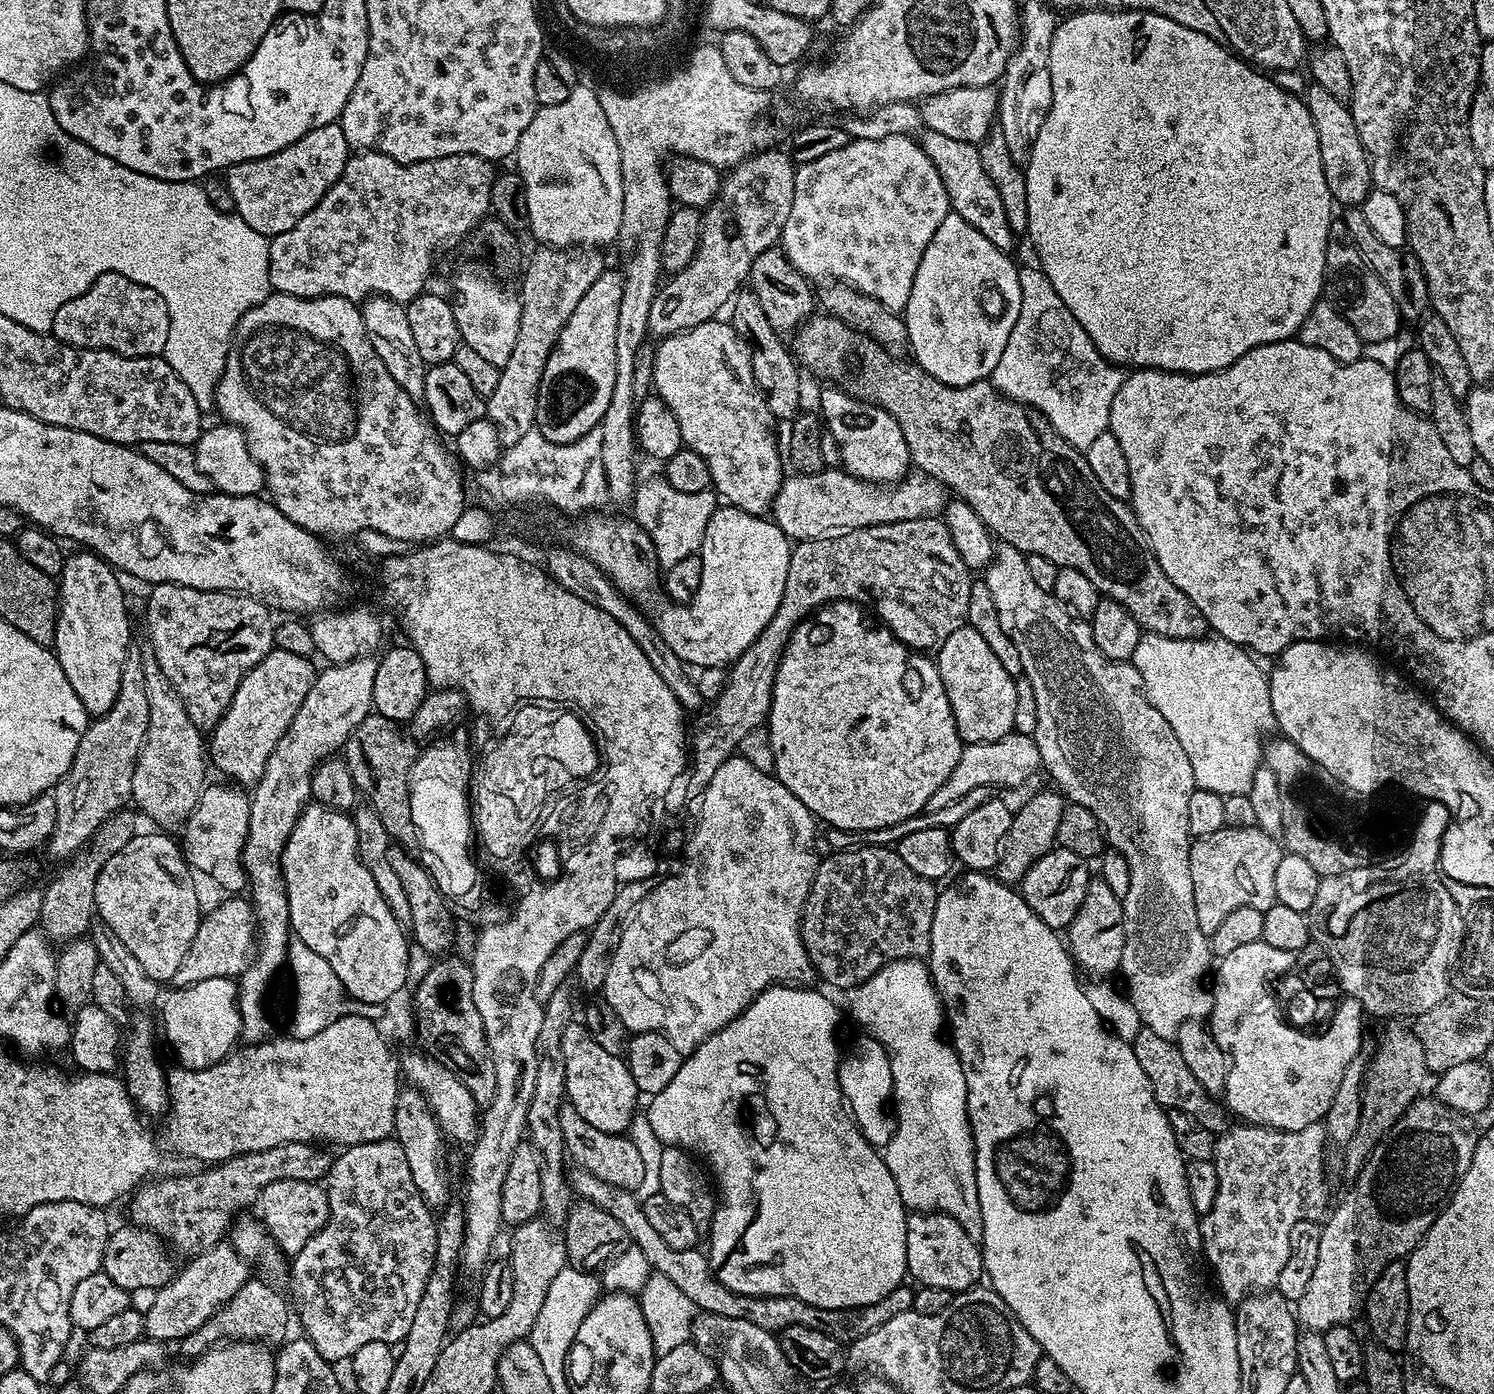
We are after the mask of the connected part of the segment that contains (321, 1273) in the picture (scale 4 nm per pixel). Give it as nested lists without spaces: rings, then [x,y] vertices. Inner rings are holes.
[[[389,1138],[378,1142],[354,1144],[345,1147],[341,1152],[344,1153],[333,1159],[332,1168],[326,1177],[326,1191],[330,1206],[326,1226],[322,1226],[322,1230],[318,1230],[318,1234],[314,1234],[314,1238],[310,1238],[310,1242],[306,1242],[306,1246],[302,1246],[302,1250],[298,1250],[298,1254],[290,1260],[292,1288],[296,1291],[297,1298],[301,1300],[300,1324],[304,1327],[303,1335],[318,1350],[318,1354],[322,1354],[322,1358],[329,1362],[347,1361],[355,1352],[362,1350],[366,1342],[382,1342],[396,1346],[406,1338],[406,1334],[410,1334],[410,1325],[413,1324],[414,1314],[418,1311],[418,1302],[422,1302],[422,1290],[426,1290],[426,1282],[430,1278],[436,1253],[437,1217],[428,1201],[422,1198],[418,1186],[414,1184],[414,1174],[410,1172],[410,1165],[406,1162],[406,1154],[402,1152],[400,1143],[395,1138]]]

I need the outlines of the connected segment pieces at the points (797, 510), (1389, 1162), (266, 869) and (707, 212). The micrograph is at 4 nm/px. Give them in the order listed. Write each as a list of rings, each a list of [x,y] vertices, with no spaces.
[[[825,468],[823,472],[809,476],[789,475],[774,498],[770,516],[789,541],[799,542],[821,540],[823,536],[839,534],[850,528],[869,528],[875,524],[935,517],[945,503],[944,485],[931,476],[909,474],[895,486],[881,486],[868,484],[840,468]]]
[[[1421,1098],[1413,1102],[1402,1118],[1398,1118],[1392,1129],[1376,1143],[1362,1170],[1354,1177],[1353,1184],[1356,1185],[1345,1194],[1344,1201],[1336,1209],[1333,1207],[1327,1213],[1323,1221],[1322,1243],[1318,1245],[1314,1275],[1306,1285],[1306,1294],[1302,1294],[1302,1298],[1294,1304],[1294,1315],[1307,1331],[1323,1334],[1330,1328],[1347,1325],[1355,1316],[1359,1317],[1368,1292],[1374,1282],[1378,1282],[1382,1270],[1396,1260],[1412,1255],[1420,1239],[1428,1233],[1440,1211],[1456,1193],[1466,1170],[1470,1170],[1478,1139],[1477,1129],[1472,1129],[1471,1122],[1467,1115],[1448,1108],[1440,1099]]]
[[[375,655],[360,656],[356,660],[351,660],[345,664],[334,664],[325,667],[325,672],[321,671],[316,677],[316,681],[310,686],[310,694],[306,694],[306,698],[302,698],[302,706],[298,706],[298,714],[294,714],[294,718],[290,722],[290,726],[286,726],[286,734],[282,734],[282,738],[278,738],[278,746],[274,746],[274,754],[270,754],[270,758],[266,758],[266,770],[262,770],[262,778],[256,783],[250,792],[249,802],[249,832],[246,834],[245,846],[242,855],[242,865],[245,870],[247,879],[250,881],[250,903],[252,905],[252,913],[256,915],[256,943],[254,945],[254,955],[249,960],[246,970],[240,973],[238,977],[238,999],[240,1001],[240,1035],[243,1043],[248,1046],[262,1044],[273,1035],[272,1032],[272,1016],[268,1013],[268,991],[272,988],[272,983],[276,980],[276,975],[280,971],[285,971],[288,963],[288,944],[290,937],[293,935],[292,923],[290,922],[290,906],[286,892],[286,882],[284,881],[284,871],[280,865],[280,859],[284,853],[286,842],[290,838],[290,834],[294,830],[294,826],[298,822],[298,818],[304,813],[304,809],[308,807],[312,800],[312,787],[310,786],[310,778],[314,774],[314,770],[323,762],[323,760],[331,757],[333,754],[339,753],[343,749],[344,743],[350,738],[350,734],[358,727],[363,720],[373,711],[372,691],[374,690],[374,674],[376,673]]]
[[[776,151],[757,152],[756,155],[736,165],[723,177],[715,200],[703,209],[700,245],[696,248],[690,266],[675,273],[669,279],[672,280],[669,284],[661,283],[656,296],[652,299],[648,331],[653,337],[673,336],[707,320],[717,319],[721,315],[720,311],[723,310],[724,303],[726,308],[729,301],[745,287],[754,258],[758,258],[762,250],[774,248],[780,244],[780,235],[786,226],[786,218],[790,218],[790,206],[794,206],[794,178],[797,165],[793,164],[791,155],[787,151]]]

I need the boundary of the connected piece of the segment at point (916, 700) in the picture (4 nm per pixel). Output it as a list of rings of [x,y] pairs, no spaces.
[[[837,600],[835,604],[827,605],[818,613],[820,624],[828,628],[828,637],[821,644],[816,644],[820,636],[820,628],[815,624],[815,619],[809,618],[802,624],[797,624],[792,632],[792,637],[784,647],[780,656],[780,665],[776,671],[772,686],[772,705],[768,710],[766,721],[766,733],[768,732],[768,748],[772,751],[772,764],[777,780],[810,810],[817,821],[828,823],[829,829],[840,828],[844,832],[873,832],[886,826],[900,824],[911,816],[919,816],[927,809],[930,802],[930,794],[950,778],[954,766],[958,766],[958,758],[962,754],[964,744],[960,739],[954,714],[950,710],[950,698],[946,698],[946,690],[942,686],[940,672],[936,669],[935,659],[928,654],[912,654],[909,645],[898,640],[886,625],[871,611],[866,610],[865,605],[858,604],[854,600]]]

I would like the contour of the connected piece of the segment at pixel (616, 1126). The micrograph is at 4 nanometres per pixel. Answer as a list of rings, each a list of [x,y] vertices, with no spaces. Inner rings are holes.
[[[580,1022],[566,1026],[561,1044],[565,1056],[567,1103],[572,1104],[590,1126],[598,1126],[598,1130],[607,1132],[627,1133],[638,1114],[638,1093],[627,1063],[621,1057],[602,1050]]]

